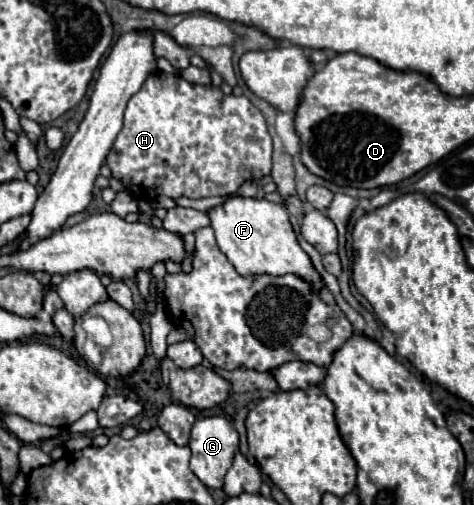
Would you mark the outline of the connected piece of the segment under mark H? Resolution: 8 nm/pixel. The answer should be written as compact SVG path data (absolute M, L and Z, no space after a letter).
M154 72L128 100L124 128L114 142L106 164L110 166L112 176L140 200L152 200L156 196L230 196L242 182L260 180L270 174L272 138L264 116L246 96L226 96L216 86L198 86L186 82L180 74Z

